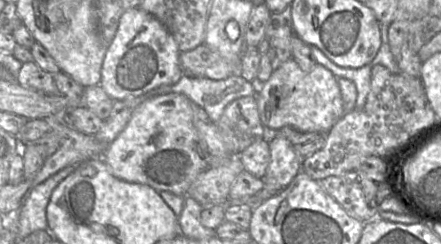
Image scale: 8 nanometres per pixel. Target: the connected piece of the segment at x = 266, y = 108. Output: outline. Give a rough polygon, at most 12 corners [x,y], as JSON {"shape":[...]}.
{"shape":[[292,58],[257,87],[267,130],[327,134],[345,114],[338,78]]}

